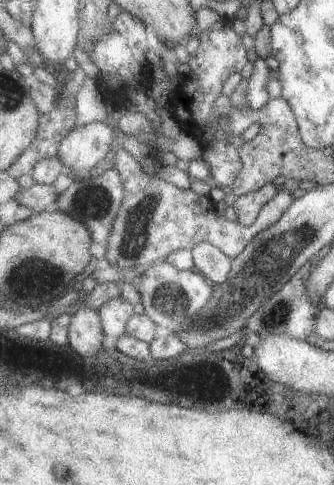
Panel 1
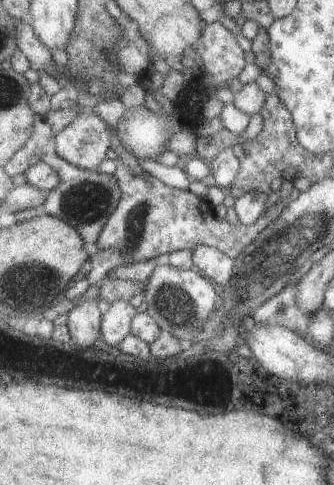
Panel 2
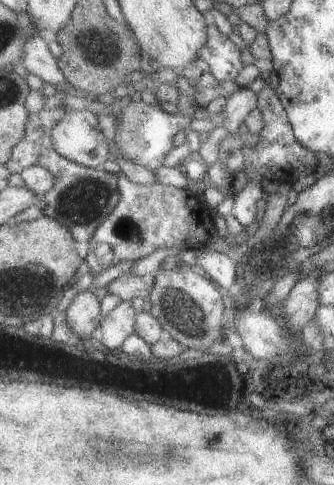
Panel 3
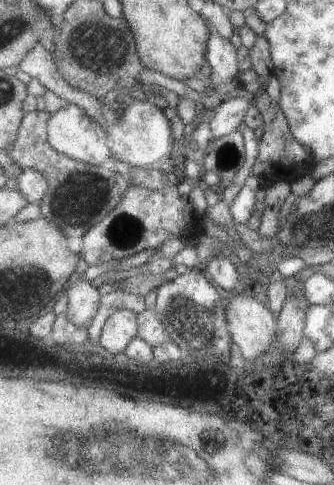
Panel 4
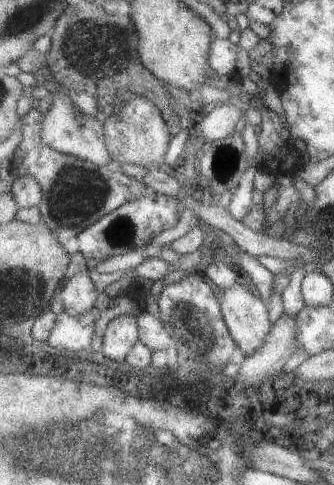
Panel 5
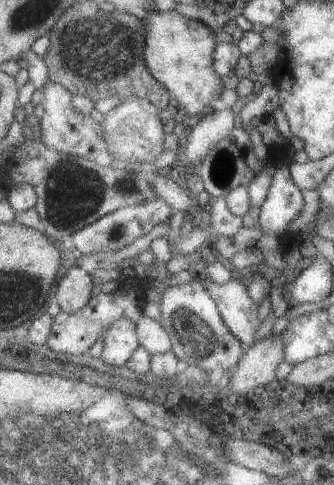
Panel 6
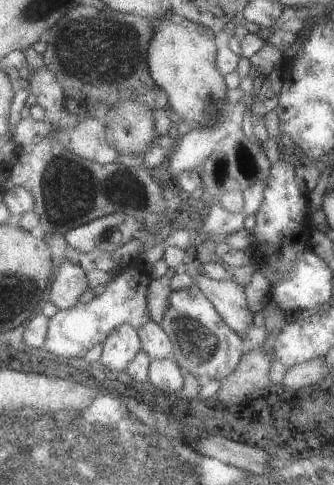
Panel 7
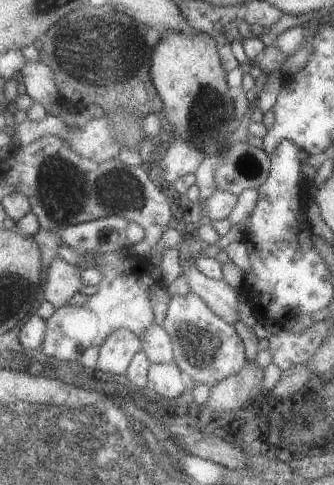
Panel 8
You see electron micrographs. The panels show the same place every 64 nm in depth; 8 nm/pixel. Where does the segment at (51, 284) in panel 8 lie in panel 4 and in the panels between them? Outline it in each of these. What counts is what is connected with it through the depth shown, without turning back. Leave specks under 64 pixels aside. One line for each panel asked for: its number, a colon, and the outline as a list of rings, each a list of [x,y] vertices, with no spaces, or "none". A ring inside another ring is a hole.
4: [[[83,278],[73,286],[69,284],[63,296],[69,302],[67,316],[71,318],[71,322],[79,324],[81,328],[91,328],[95,314],[101,308],[101,292],[95,288],[95,284]]]
5: [[[85,270],[63,284],[57,298],[63,302],[65,312],[79,318],[83,314],[89,314],[97,306],[103,292],[99,292],[93,282],[95,282],[95,276],[89,270]]]
6: [[[69,268],[65,270],[63,278],[55,284],[53,302],[59,304],[61,312],[79,312],[93,300],[93,280],[91,274],[83,268]]]
7: [[[69,262],[57,268],[55,278],[51,280],[49,300],[59,310],[71,310],[81,304],[81,296],[87,290],[89,290],[89,282],[87,282],[85,270],[75,262]]]

